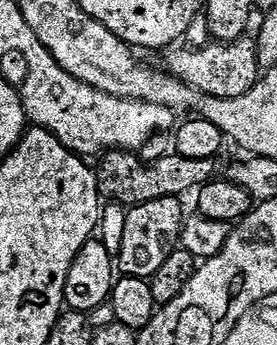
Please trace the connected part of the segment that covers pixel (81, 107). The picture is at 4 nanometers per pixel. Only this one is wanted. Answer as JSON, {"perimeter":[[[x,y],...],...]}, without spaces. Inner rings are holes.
{"perimeter":[[[48,49],[39,52],[40,58],[31,62],[29,74],[18,89],[24,111],[33,126],[49,129],[72,152],[103,155],[109,151],[140,151],[152,137],[177,124],[177,114],[168,107],[106,94],[68,74],[52,60]]]}

